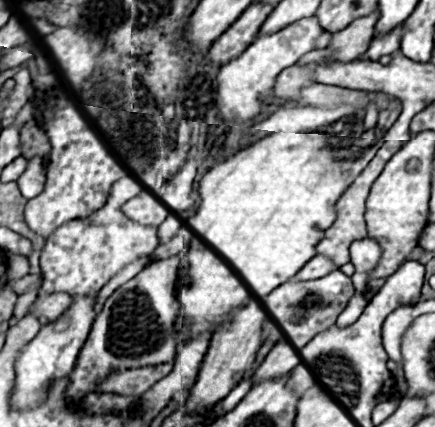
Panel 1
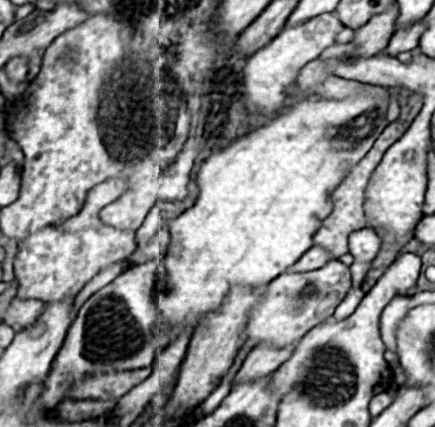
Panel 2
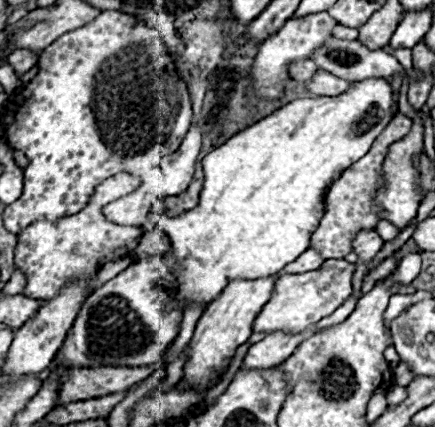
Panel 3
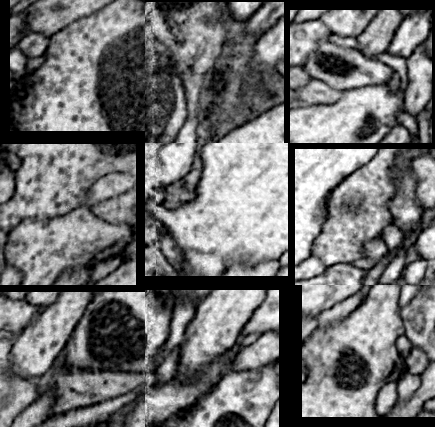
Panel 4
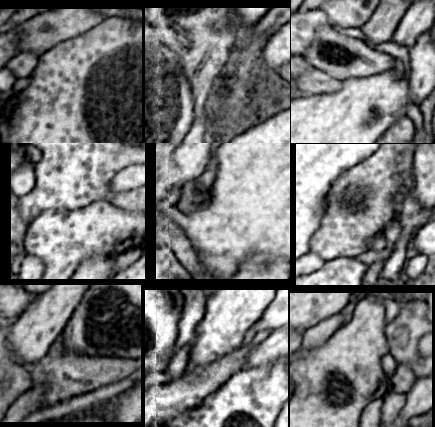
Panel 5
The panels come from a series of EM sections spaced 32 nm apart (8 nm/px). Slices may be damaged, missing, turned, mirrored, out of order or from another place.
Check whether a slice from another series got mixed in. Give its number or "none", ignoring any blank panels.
none

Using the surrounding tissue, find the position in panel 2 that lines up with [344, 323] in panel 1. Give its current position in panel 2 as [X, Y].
[342, 314]

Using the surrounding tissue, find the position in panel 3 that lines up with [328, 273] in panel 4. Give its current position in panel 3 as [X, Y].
[323, 267]

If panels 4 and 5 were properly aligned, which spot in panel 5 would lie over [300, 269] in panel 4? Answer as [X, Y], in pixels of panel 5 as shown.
[301, 264]

